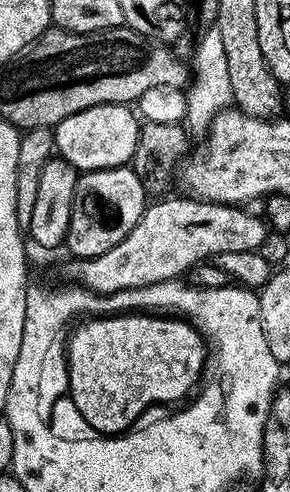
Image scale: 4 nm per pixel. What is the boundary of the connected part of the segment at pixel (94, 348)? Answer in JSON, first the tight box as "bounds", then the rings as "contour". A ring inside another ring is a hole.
{"bounds":[67,314,205,437],"contour":[[[109,314],[85,319],[81,324],[84,325],[76,333],[73,331],[67,341],[67,395],[72,397],[74,406],[78,406],[78,414],[92,421],[107,437],[129,431],[147,408],[176,406],[187,401],[201,383],[205,342],[187,319],[169,318],[164,314]]]}

